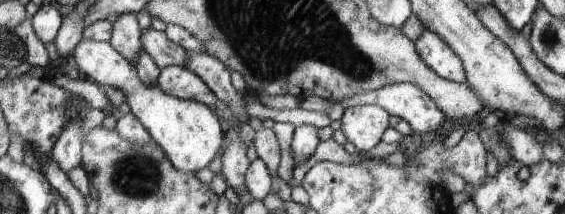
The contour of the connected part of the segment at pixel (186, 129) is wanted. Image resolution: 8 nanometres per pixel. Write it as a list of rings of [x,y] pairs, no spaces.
[[[80,40],[73,49],[74,59],[78,64],[78,70],[82,71],[88,79],[95,81],[95,84],[110,85],[119,89],[124,94],[125,102],[130,107],[130,113],[134,114],[140,123],[149,131],[150,137],[165,151],[168,158],[179,170],[186,173],[193,173],[208,167],[216,155],[222,154],[221,143],[225,141],[226,130],[217,114],[207,105],[194,100],[183,100],[164,91],[159,84],[147,84],[143,82],[134,63],[126,56],[123,56],[110,42],[98,42],[92,40]]]

